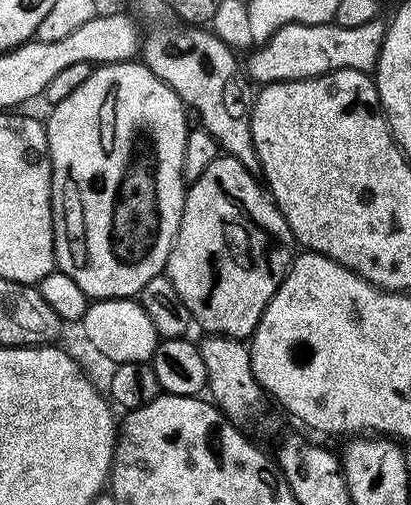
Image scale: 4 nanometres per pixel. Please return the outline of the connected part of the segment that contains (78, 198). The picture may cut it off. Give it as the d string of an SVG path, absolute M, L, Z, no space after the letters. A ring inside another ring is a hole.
M121 62L118 64L101 64L93 67L90 78L70 94L70 98L62 98L62 102L51 105L46 127L48 130L48 153L52 163L52 229L56 239L56 268L65 272L74 282L78 282L78 290L82 290L92 300L122 300L135 297L150 282L150 278L161 275L167 269L168 255L172 249L174 238L178 234L178 226L184 209L184 193L186 181L182 170L182 158L186 154L186 138L190 131L189 113L184 103L174 94L162 78L158 78L143 62Z

